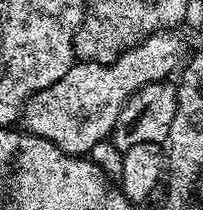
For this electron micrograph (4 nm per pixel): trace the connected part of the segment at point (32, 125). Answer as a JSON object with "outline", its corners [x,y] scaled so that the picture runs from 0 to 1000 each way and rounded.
{"outline":[[[872,152],[754,162],[665,229],[591,257],[562,295],[365,290],[350,329],[271,381],[251,419],[212,419],[123,481],[99,595],[138,633],[251,667],[251,686],[310,724],[433,743],[468,686],[552,643],[606,495],[626,495],[665,433],[724,400],[808,390],[877,348],[921,257],[882,167]]]}

